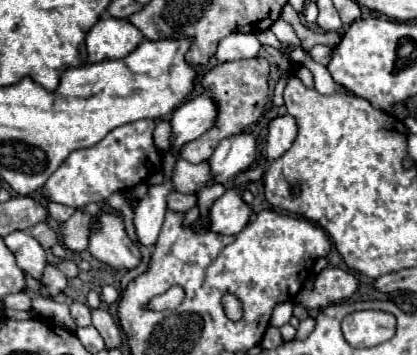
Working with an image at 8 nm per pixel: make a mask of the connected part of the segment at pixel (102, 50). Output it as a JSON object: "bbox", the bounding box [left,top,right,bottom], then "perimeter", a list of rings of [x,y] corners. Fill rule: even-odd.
{"bbox":[85,16,141,64],"perimeter":[[[103,16],[85,36],[87,62],[95,64],[101,60],[123,58],[133,52],[141,40],[141,32],[129,24],[129,20]]]}

